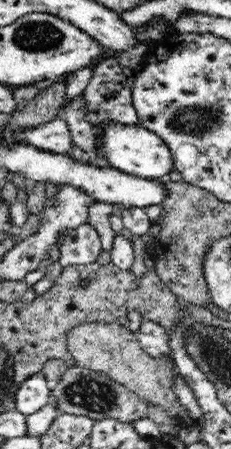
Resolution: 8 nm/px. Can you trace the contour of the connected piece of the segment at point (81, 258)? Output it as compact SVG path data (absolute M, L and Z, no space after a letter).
M87 222L67 232L59 247L58 262L62 267L95 263L102 251L97 231Z

